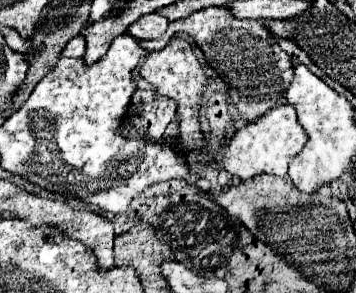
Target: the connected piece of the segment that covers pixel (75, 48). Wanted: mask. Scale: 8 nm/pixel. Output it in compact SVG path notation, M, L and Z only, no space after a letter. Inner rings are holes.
M78 35L66 45L66 49L62 51L62 57L84 57L84 53L86 53L84 49L86 49L86 39L82 35Z

